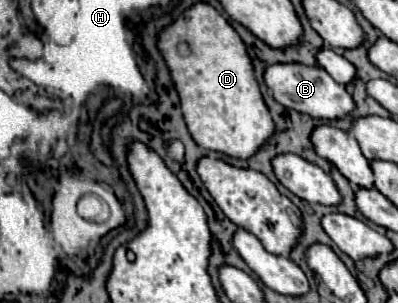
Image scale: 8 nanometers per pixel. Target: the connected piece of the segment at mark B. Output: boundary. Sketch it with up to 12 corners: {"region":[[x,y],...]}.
{"region":[[274,63],[264,83],[280,105],[318,119],[354,101],[322,67]]}

